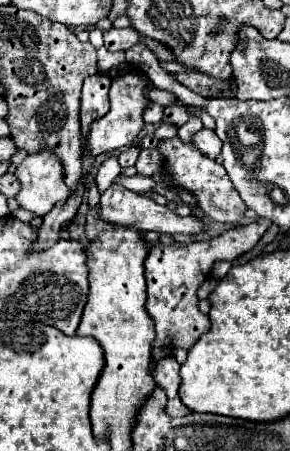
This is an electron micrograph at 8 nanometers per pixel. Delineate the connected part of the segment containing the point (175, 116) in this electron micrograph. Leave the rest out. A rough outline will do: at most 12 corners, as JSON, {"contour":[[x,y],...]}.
{"contour":[[168,106],[164,116],[170,124],[186,124],[190,114],[184,106]]}

